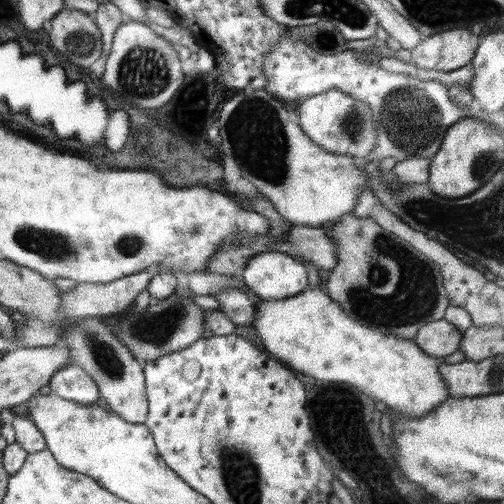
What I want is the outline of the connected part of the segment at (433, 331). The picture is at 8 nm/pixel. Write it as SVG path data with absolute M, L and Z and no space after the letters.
M442 318L422 325L413 342L426 355L441 360L460 349L461 339L462 333L458 333L456 326Z

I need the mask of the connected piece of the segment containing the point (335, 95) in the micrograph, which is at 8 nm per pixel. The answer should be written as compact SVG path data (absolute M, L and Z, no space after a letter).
M328 90L316 96L308 97L297 109L299 127L304 134L331 154L346 154L365 161L371 155L372 147L376 143L372 110L368 104L350 98L340 90Z

